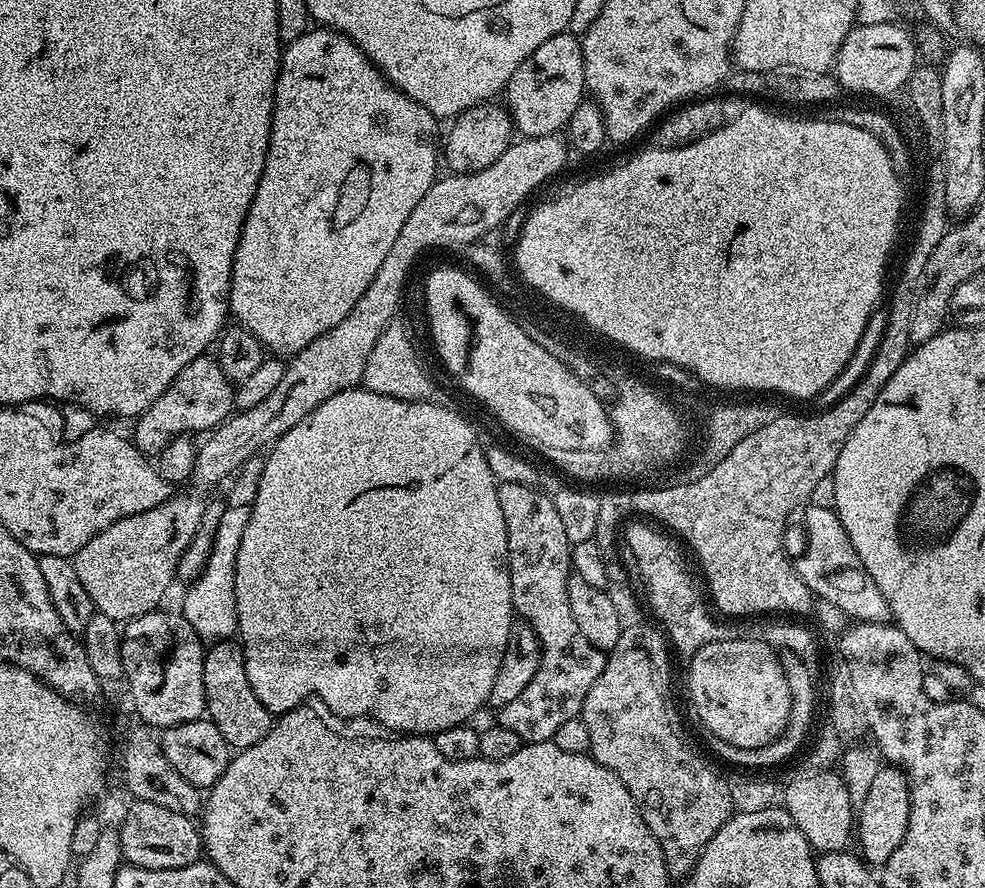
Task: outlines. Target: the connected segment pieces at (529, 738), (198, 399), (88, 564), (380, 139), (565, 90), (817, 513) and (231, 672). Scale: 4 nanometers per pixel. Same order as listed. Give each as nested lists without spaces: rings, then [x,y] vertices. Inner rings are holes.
[[[510,482],[498,487],[498,506],[502,506],[502,518],[506,518],[506,538],[508,539],[508,569],[510,570],[510,594],[515,615],[523,623],[535,630],[540,639],[540,669],[534,674],[530,686],[514,698],[505,708],[499,709],[498,724],[518,734],[521,742],[542,744],[551,741],[554,730],[559,730],[570,718],[579,716],[582,702],[586,702],[586,693],[590,686],[602,674],[606,653],[598,646],[586,640],[582,630],[578,630],[578,622],[574,622],[574,614],[570,614],[570,598],[568,597],[568,578],[572,572],[572,553],[566,538],[566,530],[562,526],[562,518],[558,518],[558,510],[554,506],[549,493],[539,492],[539,487],[531,484]]]
[[[211,355],[194,358],[177,374],[174,382],[135,421],[134,443],[145,454],[159,454],[169,440],[187,437],[188,432],[207,434],[228,419],[234,411],[234,385],[228,380],[220,364]]]
[[[184,492],[181,496],[169,495],[162,506],[154,506],[154,510],[142,510],[142,514],[130,514],[102,530],[82,550],[78,550],[72,560],[74,570],[78,570],[78,578],[82,586],[86,586],[86,594],[90,594],[92,607],[96,612],[106,614],[117,622],[127,622],[147,612],[157,611],[168,592],[168,587],[176,580],[176,567],[190,546],[190,538],[194,538],[194,530],[198,530],[198,522],[202,522],[206,496],[200,492]]]
[[[313,27],[304,32],[302,38],[290,42],[283,49],[280,73],[276,79],[276,93],[272,99],[272,133],[266,162],[262,170],[262,178],[258,182],[258,190],[254,194],[254,202],[242,226],[238,250],[234,254],[232,281],[228,291],[228,306],[234,320],[236,316],[235,323],[250,334],[254,334],[254,338],[258,338],[269,353],[280,358],[295,356],[306,346],[310,346],[314,338],[338,326],[338,322],[342,322],[342,318],[346,318],[346,314],[354,310],[354,302],[358,302],[366,286],[374,282],[374,274],[378,274],[378,266],[382,266],[390,246],[394,246],[394,238],[398,238],[402,226],[406,226],[406,218],[410,218],[414,206],[422,202],[426,190],[430,190],[430,186],[438,179],[436,124],[438,125],[437,117],[432,116],[430,110],[426,110],[426,106],[414,102],[414,98],[410,98],[405,92],[393,86],[352,39],[335,32],[333,28]]]
[[[568,34],[542,42],[510,78],[506,89],[506,111],[517,133],[524,136],[556,134],[567,125],[572,110],[582,101],[582,61],[579,43]]]
[[[811,505],[803,509],[804,532],[808,541],[804,544],[804,553],[795,557],[796,573],[806,582],[813,597],[834,602],[849,618],[865,624],[886,624],[892,620],[892,608],[888,599],[878,590],[878,582],[861,566],[858,554],[842,526],[840,517],[833,509],[822,509]]]
[[[239,639],[217,640],[204,653],[204,665],[202,666],[202,682],[206,690],[206,716],[207,719],[218,726],[218,734],[226,738],[229,749],[239,750],[249,748],[257,744],[272,729],[274,723],[273,713],[258,702],[258,694],[250,686],[250,678],[246,678],[246,658],[244,657],[244,646]]]

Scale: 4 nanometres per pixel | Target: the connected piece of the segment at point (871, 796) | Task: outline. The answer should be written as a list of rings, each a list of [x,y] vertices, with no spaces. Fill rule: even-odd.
[[[883,766],[875,775],[870,790],[867,791],[866,800],[858,807],[858,819],[854,824],[854,836],[860,840],[859,855],[865,865],[883,866],[902,846],[906,838],[906,826],[910,818],[910,794],[908,793],[908,778],[902,768],[895,766]]]

